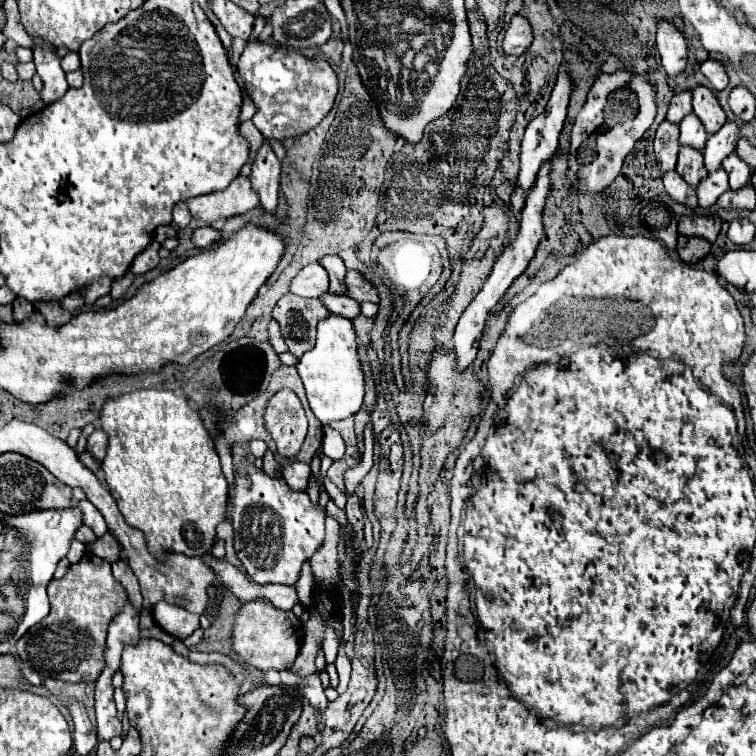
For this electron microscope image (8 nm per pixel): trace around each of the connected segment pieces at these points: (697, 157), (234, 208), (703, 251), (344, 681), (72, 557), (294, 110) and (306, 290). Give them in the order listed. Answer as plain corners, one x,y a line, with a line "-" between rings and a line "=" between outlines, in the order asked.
682,147
680,155
678,155
678,165
676,165
676,173
690,185
690,187
698,187
698,183
702,179
706,179
708,171
704,169
704,159
700,151
690,151
690,147
=
238,175
224,191
192,197
186,201
194,219
204,221
206,225
220,223
230,215
246,213
260,205
258,195
252,191
246,177
=
680,235
676,251
684,263
698,263
708,255
710,243
706,239
692,239
692,237
=
340,637
340,649
338,649
338,657
336,657
336,669
338,669
338,677
340,677
340,683
338,683
338,693
344,693
346,687
348,687
348,679
350,679
350,659
344,651
344,639
=
76,539
71,541
70,550
68,551
66,558
70,560
70,563
77,563
82,559
86,552
86,547
84,544
=
260,41
246,43
238,61
238,73
256,105
252,121
266,139
304,135
328,115
338,91
336,73
324,59
308,59
286,47
274,47
=
310,263
306,265
292,281
290,281
290,293
300,297
318,297
328,289
328,273
322,265

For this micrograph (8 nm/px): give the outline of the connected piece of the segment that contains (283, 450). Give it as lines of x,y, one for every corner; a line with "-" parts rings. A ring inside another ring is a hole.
282,389
270,397
264,413
264,425
276,443
278,455
288,459
298,455
306,439
308,421
294,391

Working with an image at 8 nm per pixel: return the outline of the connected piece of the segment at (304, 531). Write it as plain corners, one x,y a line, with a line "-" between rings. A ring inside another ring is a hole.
246,465
236,475
234,491
234,549
256,583
294,585
300,567
324,541
324,511
310,503
308,493
292,491
284,479
274,479

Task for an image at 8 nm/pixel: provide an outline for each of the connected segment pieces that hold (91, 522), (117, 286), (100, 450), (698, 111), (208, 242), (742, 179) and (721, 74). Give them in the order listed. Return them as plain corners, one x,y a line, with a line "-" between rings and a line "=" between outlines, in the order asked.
82,499
82,501
78,501
78,509
82,511
82,517
84,517
84,525
86,527
90,527
98,537
102,537
106,531
108,531
108,527
106,527
106,523
104,523
104,517
102,517
102,513
88,501
88,499
=
128,271
128,273
124,275
124,279
118,279
116,283
112,283
112,291
110,291
112,299
120,299
120,297
128,291
128,287
134,283
134,279
136,279
136,275
134,275
132,271
=
96,429
90,437
88,437
88,445
86,451
89,452
101,464
103,461
108,445
108,437
104,431
=
696,87
692,91
692,105
694,105
694,115
702,121
706,133
708,135
718,133
726,121
726,113
718,105
714,93
708,87
=
200,227
200,229
196,229
196,231
192,233
192,237
190,237
192,245
198,247
198,249
212,247
214,241
218,241
218,239
220,239
220,231
216,231
216,229
212,229
212,227
=
732,153
732,155
728,155
728,157
722,161
722,167
724,167
724,171
728,173
730,189
734,189
734,191
736,191
736,189
740,189
740,187
746,187
746,185
748,185
752,169
750,169
744,161
736,159
736,155
734,155
734,153
=
704,61
700,65
700,71
706,75
706,79
714,85
716,91
722,91
728,87
728,75
726,69
718,61

